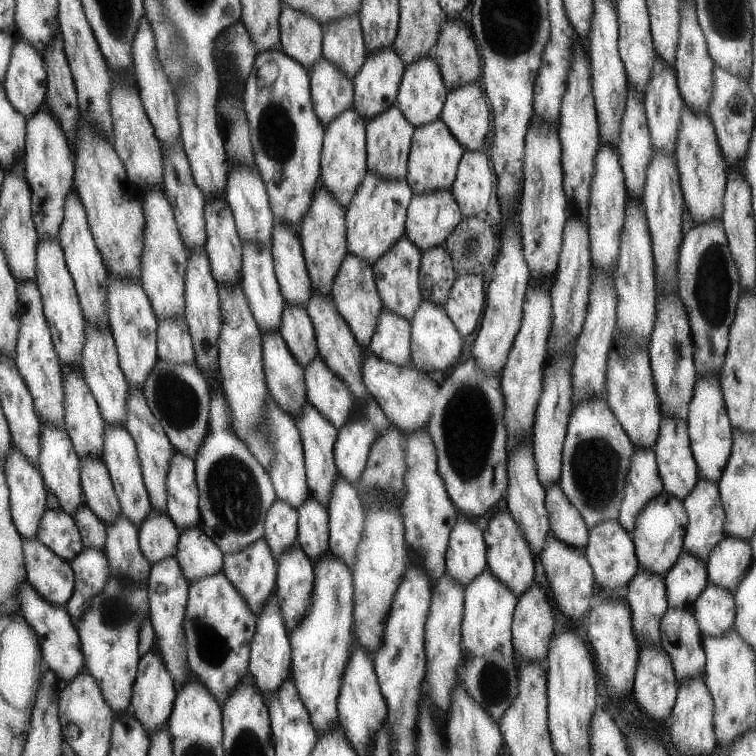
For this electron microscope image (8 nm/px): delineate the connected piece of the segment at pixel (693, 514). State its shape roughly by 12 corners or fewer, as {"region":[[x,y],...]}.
{"region":[[698,476],[682,505],[682,550],[707,562],[724,535],[717,484]]}

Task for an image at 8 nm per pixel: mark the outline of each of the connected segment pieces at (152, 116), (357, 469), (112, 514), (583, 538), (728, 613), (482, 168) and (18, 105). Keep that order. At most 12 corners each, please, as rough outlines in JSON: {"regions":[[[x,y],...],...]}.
{"regions":[[[145,15],[131,70],[159,146],[181,144],[175,94]],[[370,396],[353,409],[332,446],[337,473],[352,485],[373,440],[392,424]],[[102,458],[79,460],[84,505],[109,526],[120,508]],[[558,482],[547,486],[544,507],[557,542],[585,550],[588,528]],[[707,582],[690,608],[703,636],[734,626],[735,603]],[[464,151],[450,188],[461,217],[484,215],[485,153]],[[18,36],[2,85],[26,119],[44,105],[42,56]]]}

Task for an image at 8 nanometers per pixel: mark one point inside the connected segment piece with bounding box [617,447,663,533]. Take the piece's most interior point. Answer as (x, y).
(642, 483)

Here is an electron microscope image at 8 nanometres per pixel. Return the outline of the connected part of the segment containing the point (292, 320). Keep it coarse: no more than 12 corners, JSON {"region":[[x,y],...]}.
{"region":[[284,302],[278,331],[295,362],[318,355],[305,308]]}

